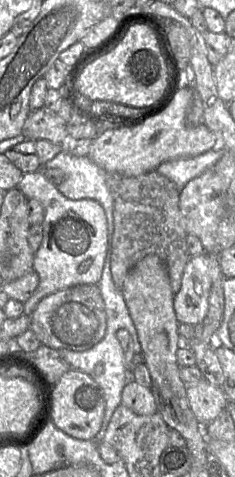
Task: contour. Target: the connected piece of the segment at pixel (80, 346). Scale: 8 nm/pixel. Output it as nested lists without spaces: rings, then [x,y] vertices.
[[[97,284],[77,285],[52,293],[39,301],[30,314],[30,330],[42,345],[53,349],[85,351],[105,336],[107,315]]]

